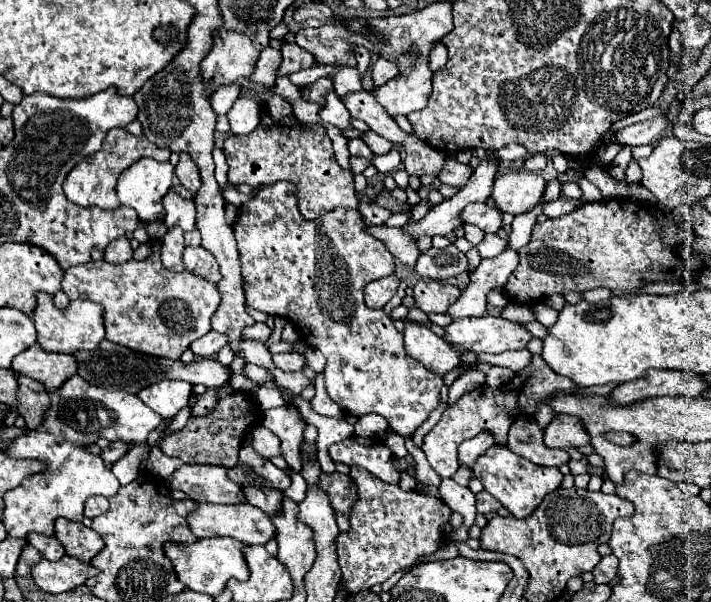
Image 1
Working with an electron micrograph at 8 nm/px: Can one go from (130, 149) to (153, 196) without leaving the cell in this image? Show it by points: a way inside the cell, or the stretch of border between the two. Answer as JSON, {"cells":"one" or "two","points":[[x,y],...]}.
{"cells":"two","points":[[120,204],[116,186],[119,175],[125,169],[132,167],[133,163],[145,157],[150,157],[155,161],[169,162]]}

